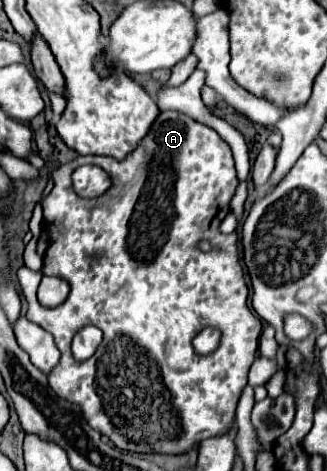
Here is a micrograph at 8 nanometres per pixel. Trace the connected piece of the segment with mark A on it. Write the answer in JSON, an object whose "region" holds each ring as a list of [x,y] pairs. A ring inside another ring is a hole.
{"region":[[[161,111],[157,121],[153,123],[149,135],[141,141],[141,145],[125,161],[117,161],[117,159],[111,159],[111,157],[99,157],[99,155],[77,157],[77,159],[57,167],[53,171],[53,181],[55,181],[55,187],[47,195],[47,199],[43,201],[43,219],[45,219],[43,225],[47,227],[47,233],[49,233],[49,247],[47,247],[47,251],[43,255],[43,265],[41,265],[41,269],[37,273],[17,273],[17,281],[19,281],[21,293],[23,293],[23,297],[29,303],[27,319],[37,323],[45,331],[49,331],[55,337],[57,349],[61,351],[61,361],[59,361],[57,369],[53,369],[53,373],[49,375],[51,389],[57,393],[57,397],[79,405],[83,417],[87,419],[87,423],[93,429],[97,429],[101,435],[109,437],[109,441],[117,449],[129,451],[129,453],[135,453],[135,455],[147,455],[147,453],[183,455],[183,453],[189,453],[193,449],[193,445],[201,443],[203,439],[227,435],[231,431],[233,423],[235,423],[235,409],[237,409],[239,397],[243,393],[243,387],[247,385],[247,373],[249,373],[251,363],[255,361],[257,347],[259,347],[259,335],[261,335],[261,329],[263,329],[263,325],[257,319],[257,315],[253,315],[253,311],[247,307],[249,289],[244,279],[244,271],[239,265],[239,257],[237,257],[239,237],[236,232],[225,235],[219,231],[221,221],[229,213],[229,201],[231,201],[231,197],[235,193],[235,187],[239,183],[237,175],[235,175],[235,163],[233,163],[233,155],[231,155],[229,145],[219,137],[219,133],[215,129],[191,119],[189,115],[179,113],[179,111]],[[87,163],[99,165],[113,179],[111,189],[103,197],[83,199],[71,187],[71,173],[77,167],[87,165]],[[201,239],[207,239],[213,245],[213,249],[209,253],[203,253],[203,251],[199,251],[195,247]],[[43,275],[63,277],[71,285],[69,297],[61,305],[57,305],[53,309],[47,309],[43,305],[39,305],[39,301],[37,301],[37,287],[39,287],[39,281],[41,281]],[[87,325],[99,327],[103,331],[103,341],[101,341],[101,345],[97,347],[97,351],[95,351],[95,355],[91,359],[87,359],[83,363],[77,363],[73,359],[73,355],[71,355],[71,341],[73,341],[73,335],[81,327],[87,327]],[[205,327],[215,327],[215,329],[221,331],[219,347],[215,349],[215,353],[209,353],[207,357],[195,353],[193,343],[191,343],[193,337]]]}

